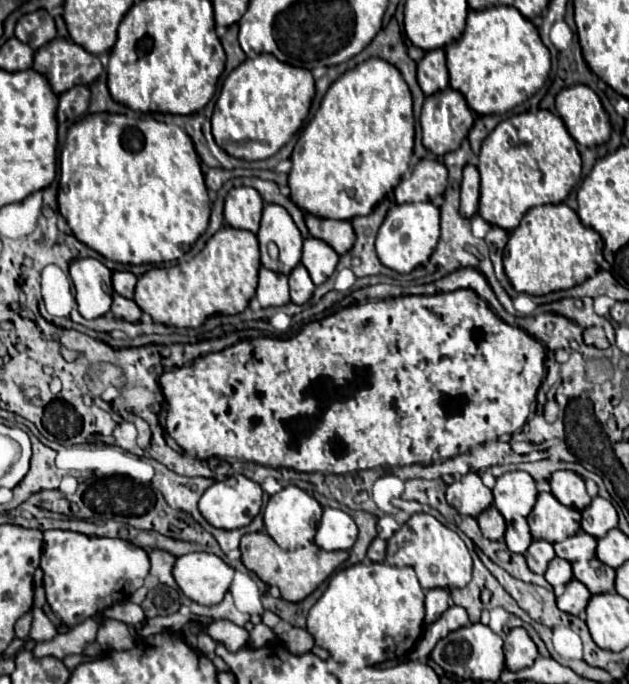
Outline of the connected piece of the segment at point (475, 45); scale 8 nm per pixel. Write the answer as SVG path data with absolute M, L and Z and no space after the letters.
M496 5L482 11L472 9L468 13L466 31L462 33L462 37L446 47L446 61L450 73L450 87L460 91L466 97L470 109L478 115L500 115L524 103L544 85L550 71L550 51L542 43L538 29L516 7L510 5Z

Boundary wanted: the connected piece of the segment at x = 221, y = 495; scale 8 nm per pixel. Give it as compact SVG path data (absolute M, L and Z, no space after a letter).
M238 473L238 475L232 475L232 477L226 477L222 481L212 483L204 491L204 495L200 497L198 509L200 509L202 517L218 529L228 529L228 531L240 529L240 527L250 525L250 521L260 513L260 509L262 509L262 489L256 481Z

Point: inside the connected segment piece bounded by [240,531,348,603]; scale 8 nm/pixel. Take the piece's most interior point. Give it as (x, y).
(296, 574)

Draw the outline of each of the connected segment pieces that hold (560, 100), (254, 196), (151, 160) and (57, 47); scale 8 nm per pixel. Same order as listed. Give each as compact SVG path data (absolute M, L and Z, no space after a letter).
M572 85L556 95L556 111L576 143L596 147L610 139L610 121L598 95L588 85Z
M234 187L224 201L224 219L230 227L258 231L264 201L252 187Z
M88 113L68 129L60 153L60 215L78 241L116 263L166 263L180 259L206 231L210 197L194 143L182 127L146 115Z
M62 37L52 39L36 51L34 69L48 79L56 95L74 85L90 85L104 71L96 55Z

